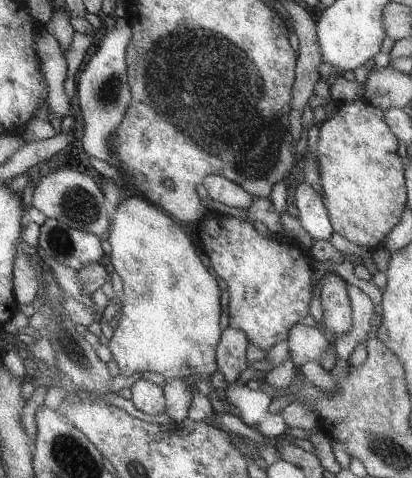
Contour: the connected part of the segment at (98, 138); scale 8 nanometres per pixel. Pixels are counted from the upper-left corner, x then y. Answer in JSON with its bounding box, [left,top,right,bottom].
[76,17,132,162]

